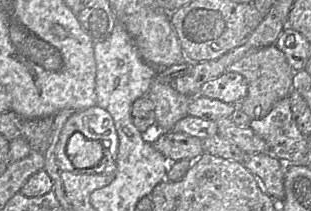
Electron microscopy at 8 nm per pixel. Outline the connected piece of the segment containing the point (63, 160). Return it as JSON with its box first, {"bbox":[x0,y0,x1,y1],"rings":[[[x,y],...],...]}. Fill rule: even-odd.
{"bbox":[56,105,118,177],"rings":[[[95,105],[74,112],[64,124],[56,147],[56,163],[60,171],[74,174],[103,173],[113,167],[116,177],[116,159],[118,153],[118,134],[112,116],[105,109]],[[74,132],[82,133],[90,140],[98,140],[103,146],[103,158],[98,165],[77,169],[66,153],[69,138]]]}

